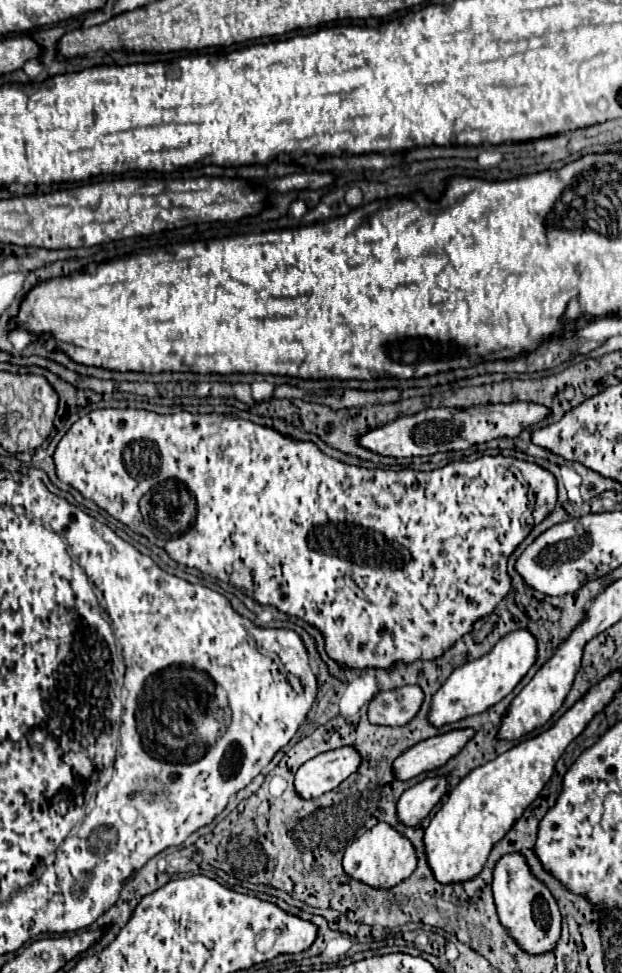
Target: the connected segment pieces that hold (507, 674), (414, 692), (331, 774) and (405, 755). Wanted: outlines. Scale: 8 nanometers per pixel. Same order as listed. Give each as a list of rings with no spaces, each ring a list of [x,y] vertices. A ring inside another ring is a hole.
[[[514,630],[506,634],[498,644],[488,652],[486,656],[472,660],[452,672],[452,676],[446,680],[446,684],[434,694],[432,710],[430,710],[430,722],[434,726],[444,726],[458,722],[466,716],[480,714],[486,708],[500,702],[506,694],[514,690],[514,686],[528,674],[528,670],[536,662],[536,640],[530,630]]]
[[[402,686],[380,692],[368,706],[368,720],[378,726],[406,726],[420,710],[424,692],[418,686]]]
[[[338,748],[304,762],[294,776],[294,790],[300,798],[318,798],[324,792],[334,790],[360,766],[360,754],[350,748]]]
[[[472,728],[450,730],[434,738],[426,738],[410,746],[406,752],[402,752],[402,756],[398,756],[398,760],[394,760],[394,776],[398,776],[398,780],[404,782],[430,770],[442,768],[466,746],[470,738],[474,738]]]

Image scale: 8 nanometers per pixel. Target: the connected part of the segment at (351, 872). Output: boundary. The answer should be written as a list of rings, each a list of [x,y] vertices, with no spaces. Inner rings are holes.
[[[380,822],[374,828],[366,830],[358,840],[354,840],[348,846],[348,850],[344,852],[342,864],[344,864],[344,872],[350,878],[354,878],[358,882],[364,882],[372,888],[386,890],[386,888],[394,888],[396,884],[400,884],[404,878],[408,878],[414,872],[416,850],[402,834],[398,834],[386,822]]]

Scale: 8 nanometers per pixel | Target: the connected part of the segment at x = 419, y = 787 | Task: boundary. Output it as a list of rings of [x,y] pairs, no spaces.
[[[426,778],[408,788],[398,800],[398,820],[404,826],[420,824],[446,792],[446,778]]]

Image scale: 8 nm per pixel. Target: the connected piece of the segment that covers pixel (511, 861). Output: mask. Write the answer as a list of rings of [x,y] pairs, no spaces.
[[[518,852],[506,854],[498,860],[494,868],[492,892],[494,892],[494,902],[502,926],[510,932],[510,936],[524,952],[532,956],[540,956],[556,948],[558,936],[562,932],[562,916],[558,912],[558,904],[550,894],[550,890],[530,872],[528,864]]]

